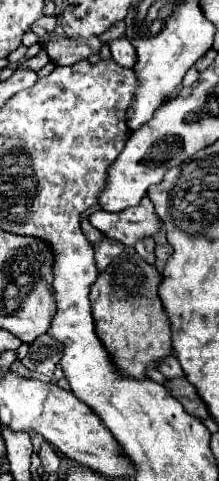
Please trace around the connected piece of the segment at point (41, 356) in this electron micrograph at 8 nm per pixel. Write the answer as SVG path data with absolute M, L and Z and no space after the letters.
M42 334L30 344L28 354L22 358L22 364L32 372L40 372L48 378L60 380L64 376L60 368L60 358L62 358L60 342L50 338L48 334Z

